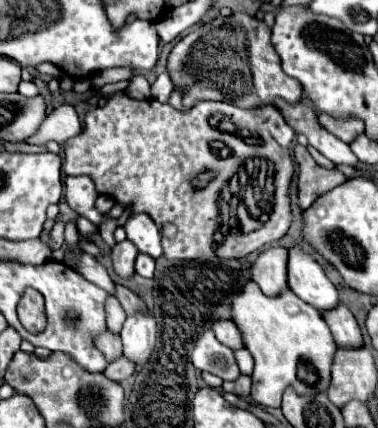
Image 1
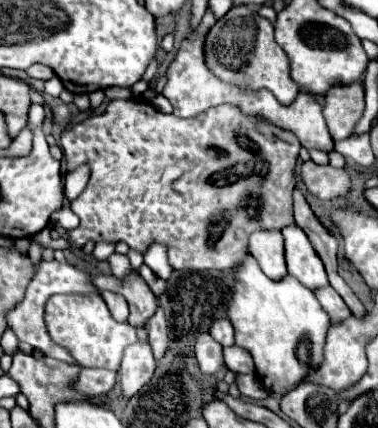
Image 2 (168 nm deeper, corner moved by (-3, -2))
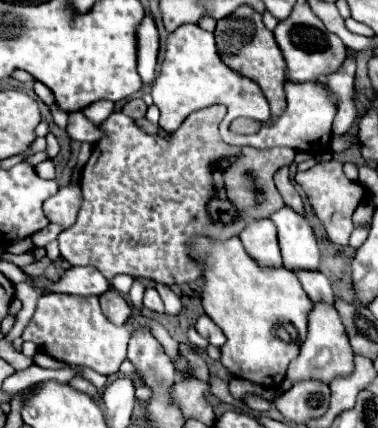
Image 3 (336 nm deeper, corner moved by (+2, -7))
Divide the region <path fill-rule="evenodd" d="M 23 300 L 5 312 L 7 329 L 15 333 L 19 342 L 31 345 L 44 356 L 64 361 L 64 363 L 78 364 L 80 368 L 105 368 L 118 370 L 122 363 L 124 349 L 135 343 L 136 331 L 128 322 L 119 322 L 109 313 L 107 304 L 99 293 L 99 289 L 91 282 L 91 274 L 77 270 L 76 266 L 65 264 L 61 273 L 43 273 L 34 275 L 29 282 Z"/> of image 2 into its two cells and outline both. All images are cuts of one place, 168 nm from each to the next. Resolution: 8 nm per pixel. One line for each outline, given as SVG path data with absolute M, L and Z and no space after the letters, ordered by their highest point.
M65 264L65 269L61 269L61 273L43 273L43 275L34 275L28 286L25 296L23 296L23 300L19 301L13 308L5 312L7 329L15 333L19 342L24 341L25 343L28 343L33 350L38 349L44 356L64 361L64 363L77 364L75 358L71 356L65 347L62 347L62 345L55 343L50 339L49 330L46 330L44 307L52 295L89 295L93 292L99 293L99 289L91 282L91 274L77 270L74 265Z
M98 292L89 295L52 295L44 309L46 330L49 330L50 339L65 347L80 368L118 370L124 349L137 340L135 328L129 326L128 322L115 321Z

